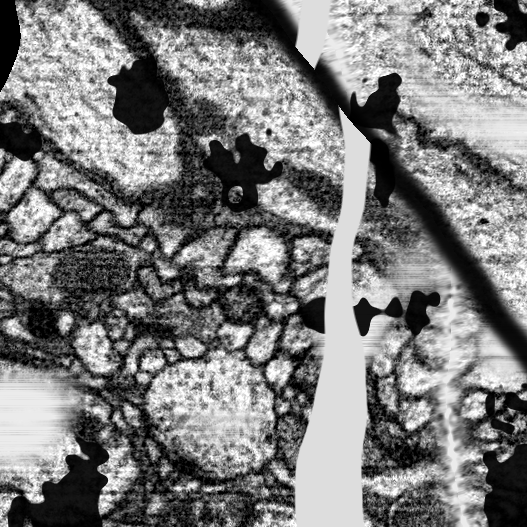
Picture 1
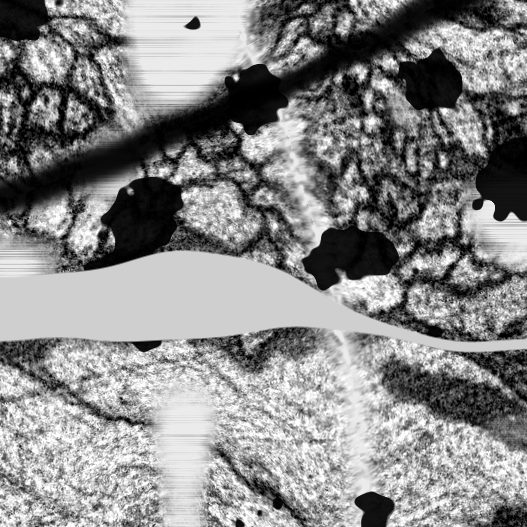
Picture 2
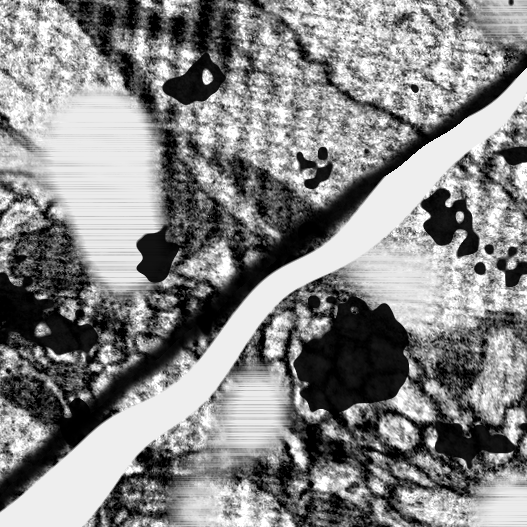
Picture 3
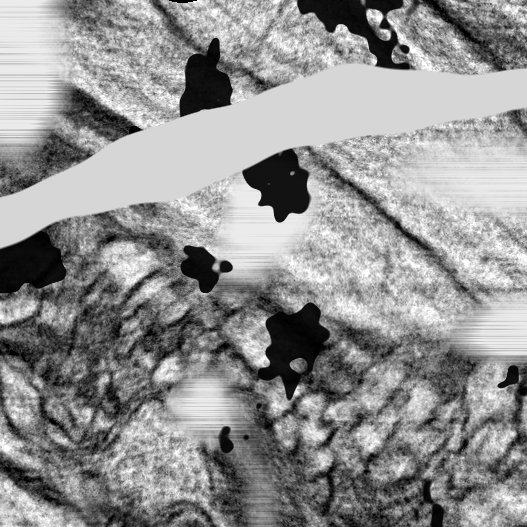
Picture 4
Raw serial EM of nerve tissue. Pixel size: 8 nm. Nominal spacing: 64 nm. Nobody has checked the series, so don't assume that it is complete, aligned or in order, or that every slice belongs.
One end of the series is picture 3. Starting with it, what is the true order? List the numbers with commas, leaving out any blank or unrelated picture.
3, 1, 4, 2

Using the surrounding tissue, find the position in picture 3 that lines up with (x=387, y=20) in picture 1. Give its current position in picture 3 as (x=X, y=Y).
(x=366, y=15)

